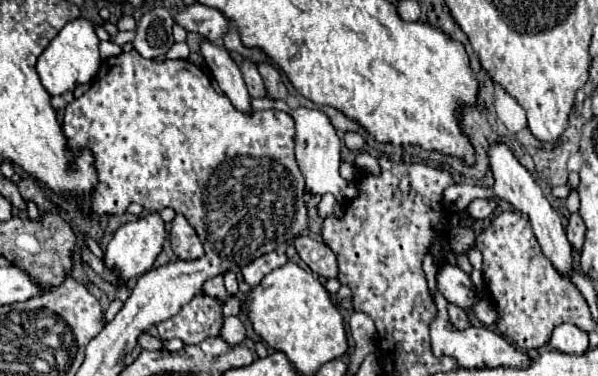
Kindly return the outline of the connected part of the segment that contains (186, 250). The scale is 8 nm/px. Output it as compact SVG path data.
M176 215L176 219L170 223L170 243L172 251L180 259L198 259L204 255L202 243L184 215Z

